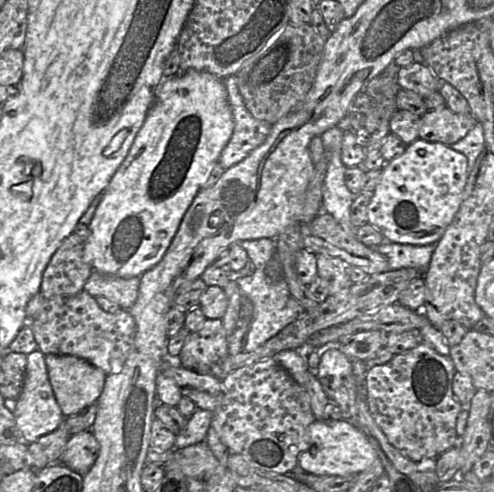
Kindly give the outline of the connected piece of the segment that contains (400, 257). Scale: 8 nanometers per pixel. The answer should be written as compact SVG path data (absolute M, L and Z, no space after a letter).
M385 241L373 248L387 258L391 270L415 268L423 277L436 246L437 242L419 246Z

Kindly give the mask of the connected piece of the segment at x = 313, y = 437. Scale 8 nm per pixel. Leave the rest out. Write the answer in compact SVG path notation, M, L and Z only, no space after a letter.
M315 420L308 427L307 448L298 457L298 466L306 473L329 476L357 475L377 459L377 451L367 435L346 420L323 422Z

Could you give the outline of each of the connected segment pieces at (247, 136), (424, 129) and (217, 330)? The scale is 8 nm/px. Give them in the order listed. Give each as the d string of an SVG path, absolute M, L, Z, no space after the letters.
M236 74L222 79L233 115L233 134L221 152L219 163L225 169L241 162L267 139L272 124L258 120L249 112L239 92Z
M447 106L428 110L420 117L419 139L451 145L458 142L477 123L471 113L459 114Z
M205 319L201 328L190 332L178 356L182 367L196 371L200 366L209 366L228 355L228 341L221 319Z

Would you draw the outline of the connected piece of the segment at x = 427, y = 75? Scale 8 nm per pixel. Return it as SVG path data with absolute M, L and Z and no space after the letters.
M412 63L409 66L400 67L396 74L396 82L402 88L414 91L425 97L438 92L440 80L424 63Z

